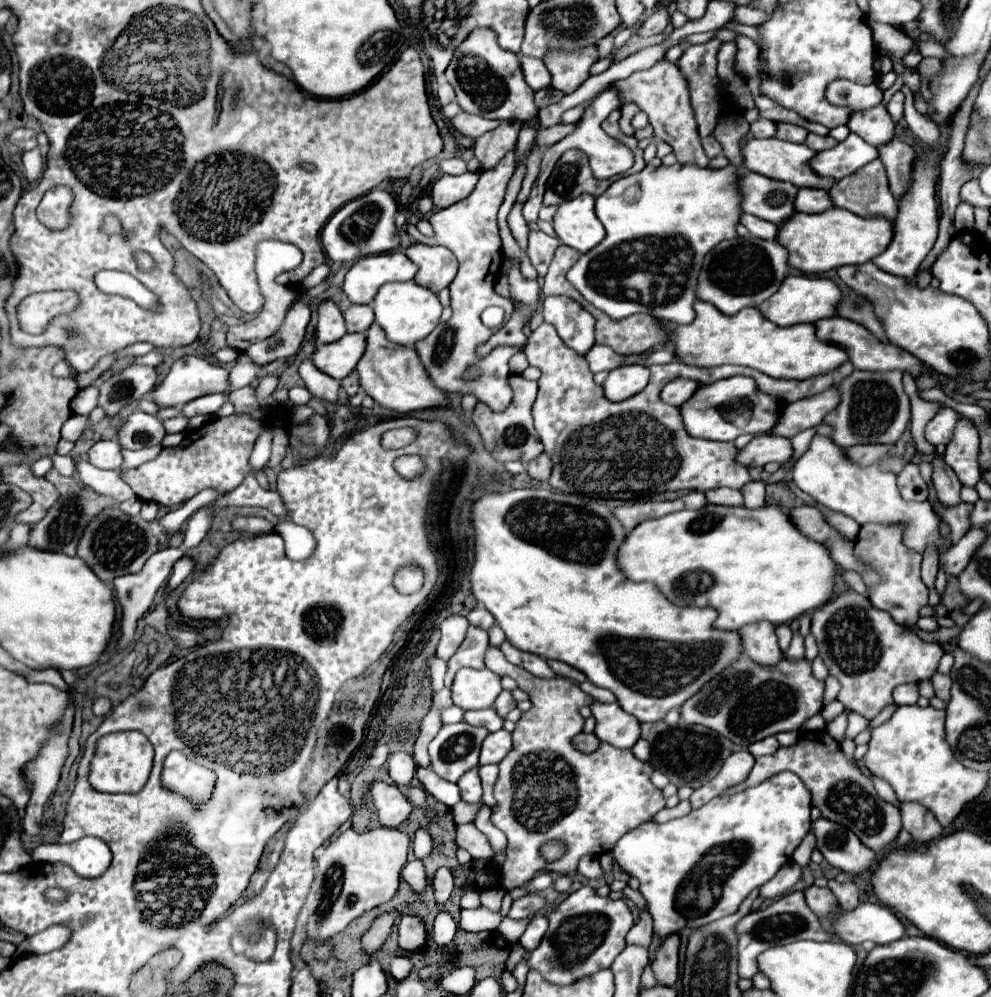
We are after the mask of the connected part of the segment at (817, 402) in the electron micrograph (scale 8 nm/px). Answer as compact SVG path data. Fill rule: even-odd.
M832 385L828 391L824 391L820 395L788 403L788 405L784 405L780 409L778 423L770 429L770 433L786 437L786 439L792 439L800 431L820 425L824 415L828 411L832 411L836 405L838 405L838 389L836 389L836 385Z

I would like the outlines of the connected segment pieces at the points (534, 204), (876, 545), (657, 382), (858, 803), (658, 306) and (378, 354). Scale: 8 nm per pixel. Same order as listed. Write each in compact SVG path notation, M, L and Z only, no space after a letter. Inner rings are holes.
M614 89L602 91L602 93L594 99L594 103L584 111L584 115L582 115L582 119L580 119L576 131L570 133L568 137L564 137L562 141L550 145L550 147L544 151L540 175L538 175L538 179L534 181L532 191L530 191L530 197L528 197L528 201L526 201L526 205L524 205L524 211L522 211L522 215L524 215L524 219L526 219L528 223L530 223L530 221L538 221L538 211L540 211L540 207L542 207L542 195L544 195L546 179L550 177L550 173L552 173L556 161L562 157L564 151L568 151L568 149L580 149L580 151L584 151L584 153L588 155L588 159L590 159L590 167L592 167L592 173L596 175L596 179L608 179L608 177L618 175L618 173L624 173L624 171L628 171L628 169L632 167L632 163L634 163L634 153L632 153L628 147L624 147L618 139L612 139L610 135L606 135L606 133L602 131L602 127L600 127L602 121L604 121L616 107L620 107L620 99L618 99L616 91L614 91Z
M864 523L860 527L860 533L856 537L856 555L876 567L882 575L882 583L868 589L868 599L874 607L888 611L896 623L904 627L914 627L920 619L918 611L928 603L928 587L920 579L920 563L922 555L918 551L910 551L904 547L902 541L902 527L898 523L890 525L876 525L876 523Z
M542 323L528 339L524 353L530 365L542 371L542 377L538 379L538 397L532 413L534 413L536 431L544 443L544 451L554 463L552 475L548 479L548 483L554 489L564 493L584 493L602 499L644 499L652 493L680 491L680 489L688 491L706 491L716 487L740 489L744 483L750 481L748 469L734 461L737 448L732 442L692 439L682 425L679 407L668 406L660 399L662 387L676 377L698 381L700 375L718 375L718 379L722 379L726 377L726 367L700 369L684 363L654 365L650 367L648 387L644 387L634 397L628 397L626 401L612 403L604 397L602 387L592 381L594 377L592 371L584 367L584 361L578 361L578 355L562 343L562 339L556 335L556 329L552 325Z
M806 731L806 733L800 735L800 739L798 739L792 747L780 747L774 755L758 757L754 769L752 769L750 775L748 775L748 779L746 779L744 783L738 783L736 787L730 787L728 791L722 791L722 795L726 795L726 793L738 793L738 791L742 791L742 789L754 787L754 785L762 783L764 779L768 779L768 777L772 777L772 775L776 775L776 773L782 773L782 771L792 771L792 773L796 773L796 775L802 779L802 783L804 783L804 785L808 787L808 791L812 793L812 805L816 805L816 807L822 811L822 817L826 817L826 819L830 819L830 821L836 821L836 823L848 827L850 831L854 831L854 833L858 835L858 839L860 839L866 847L870 847L872 851L876 851L876 853L884 851L884 849L898 837L898 833L900 833L900 829L902 829L898 807L894 807L894 805L890 805L890 803L886 803L884 799L878 797L878 793L876 793L872 781L870 781L868 777L864 777L864 775L846 759L846 755L844 755L842 749L840 749L840 743L838 743L836 739L832 739L832 737L828 735L828 731Z
M646 165L640 173L634 173L634 175L626 175L626 177L620 177L616 179L600 197L596 197L596 217L600 219L600 223L604 225L606 229L606 237L602 239L602 243L598 243L594 249L590 249L588 253L580 255L580 259L574 263L574 267L568 271L568 281L582 293L582 297L592 303L596 309L604 311L606 315L614 317L614 319L622 319L622 317L628 317L628 315L634 315L634 313L648 313L656 319L668 319L668 321L674 321L674 323L692 323L694 321L694 309L692 309L692 303L696 301L696 295L694 295L694 287L696 287L696 279L698 279L698 273L702 269L702 261L704 261L704 255L714 247L718 245L720 241L724 239L732 239L736 237L736 223L742 215L740 211L740 193L736 191L738 187L738 177L740 173L744 173L744 169L734 169L732 165L724 167L724 169L710 169L710 167L704 167L700 169L698 165L672 165L672 167L664 167L660 165L658 169L652 169L650 165ZM634 273L648 273L652 275L652 283L650 283L650 291L646 293L620 293L620 281L622 279L628 279L630 275Z
M372 323L372 327L366 331L366 351L356 365L356 371L360 375L360 387L386 409L410 413L418 409L448 405L446 395L432 387L432 381L428 379L428 373L422 367L416 351L412 347L390 343L378 323Z

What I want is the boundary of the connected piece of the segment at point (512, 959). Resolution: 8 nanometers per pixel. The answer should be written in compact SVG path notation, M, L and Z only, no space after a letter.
M516 943L516 945L512 945L512 951L510 951L510 957L508 957L508 961L506 961L506 969L508 971L514 971L514 967L516 967L516 963L522 959L522 955L524 955L524 947L520 945L520 943Z

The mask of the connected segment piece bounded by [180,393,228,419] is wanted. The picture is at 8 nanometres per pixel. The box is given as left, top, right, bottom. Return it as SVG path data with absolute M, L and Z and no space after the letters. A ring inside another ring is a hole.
M204 395L204 397L198 397L198 399L194 399L194 401L190 401L190 403L186 403L182 409L180 409L180 413L184 415L184 417L194 417L194 415L214 415L220 407L222 407L222 403L224 401L228 401L228 397L226 395Z

